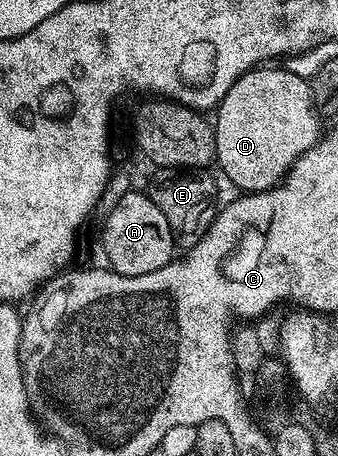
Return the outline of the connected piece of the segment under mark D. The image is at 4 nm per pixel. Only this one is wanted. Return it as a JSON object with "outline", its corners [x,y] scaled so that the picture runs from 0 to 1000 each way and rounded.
{"outline":[[[778,143],[728,156],[689,182],[686,193],[663,208],[654,224],[639,237],[642,257],[633,257],[633,289],[639,292],[642,344],[639,357],[648,373],[657,373],[680,393],[698,401],[713,421],[737,423],[743,419],[796,419],[814,404],[831,399],[837,386],[849,382],[861,362],[885,349],[917,322],[926,322],[947,300],[947,285],[941,287],[944,259],[926,237],[920,221],[917,189],[902,167],[888,169],[876,158],[852,151],[828,151],[822,143]]]}

